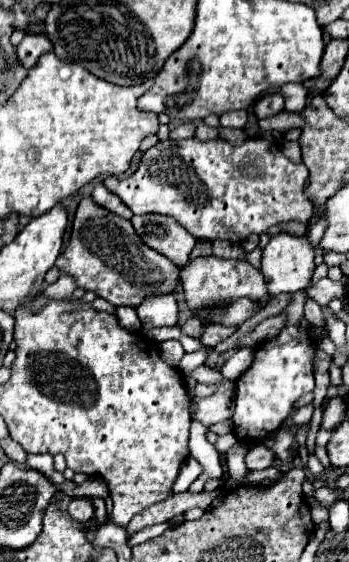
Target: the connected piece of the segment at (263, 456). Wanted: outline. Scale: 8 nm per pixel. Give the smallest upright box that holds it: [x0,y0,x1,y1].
[246,446,276,470]

